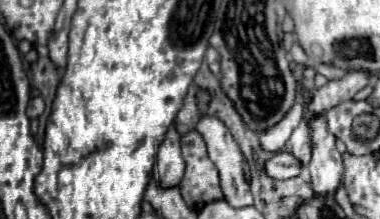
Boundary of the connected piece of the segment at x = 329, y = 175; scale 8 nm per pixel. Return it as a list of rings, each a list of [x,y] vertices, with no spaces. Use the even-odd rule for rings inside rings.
[[[325,116],[311,118],[313,158],[309,162],[311,188],[317,196],[335,194],[343,184],[343,160],[335,148],[335,138],[327,132]]]

